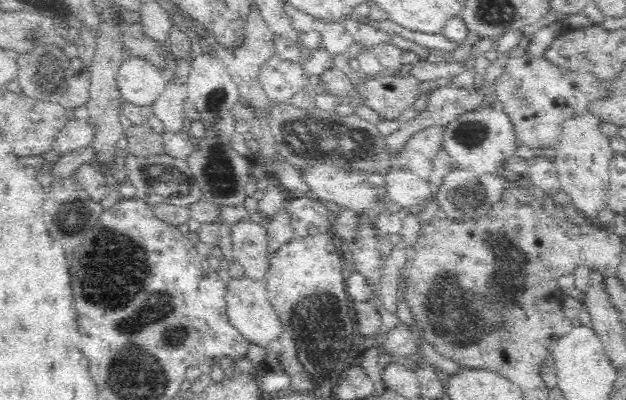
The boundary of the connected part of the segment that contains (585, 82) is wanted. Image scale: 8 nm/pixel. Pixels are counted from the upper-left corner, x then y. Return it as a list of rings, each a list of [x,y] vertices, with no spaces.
[[[527,51],[518,56],[508,56],[507,59],[505,71],[492,84],[495,105],[509,115],[518,143],[527,144],[536,151],[540,148],[552,148],[555,142],[559,141],[558,136],[562,134],[562,124],[565,118],[571,118],[573,114],[583,114],[588,110],[592,100],[608,96],[607,90],[602,86],[602,81],[592,70],[571,70],[562,64],[551,62],[544,55],[535,56]]]

